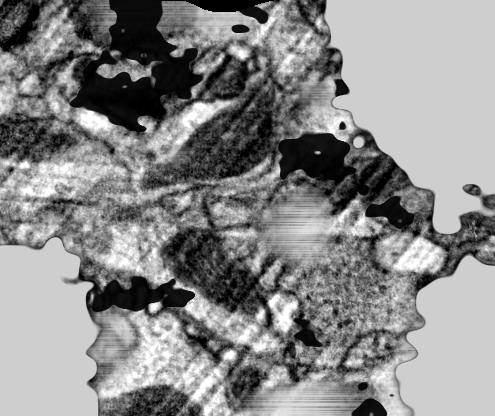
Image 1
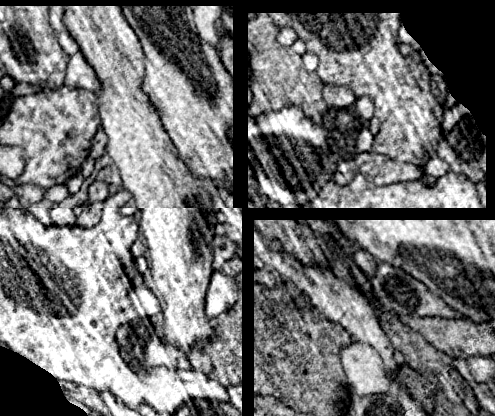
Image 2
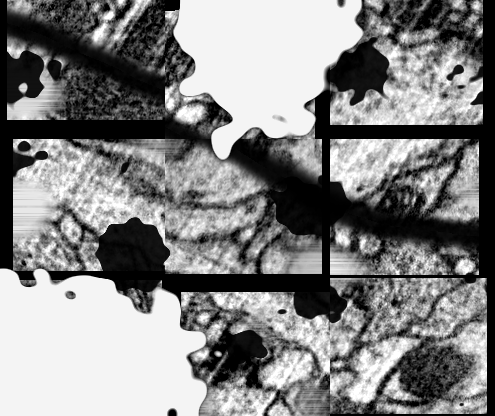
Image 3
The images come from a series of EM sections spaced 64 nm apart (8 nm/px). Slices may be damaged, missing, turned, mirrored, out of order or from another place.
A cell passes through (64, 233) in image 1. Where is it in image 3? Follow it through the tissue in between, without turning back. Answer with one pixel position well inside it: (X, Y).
(70, 230)

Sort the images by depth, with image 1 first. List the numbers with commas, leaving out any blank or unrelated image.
1, 2, 3

